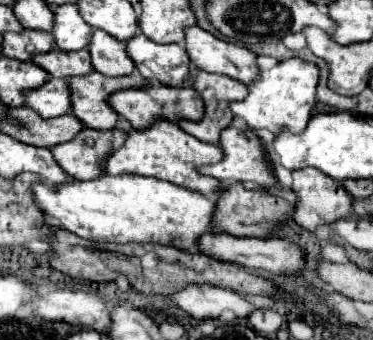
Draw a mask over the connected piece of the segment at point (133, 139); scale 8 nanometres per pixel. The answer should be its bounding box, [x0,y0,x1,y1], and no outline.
[106,117,222,197]

